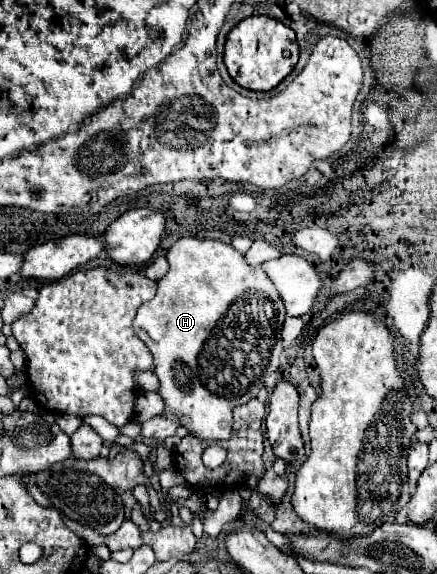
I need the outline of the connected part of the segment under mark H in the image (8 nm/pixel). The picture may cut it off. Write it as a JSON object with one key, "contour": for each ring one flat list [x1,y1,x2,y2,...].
{"contour":[[179,238,167,252,169,272,157,282,157,296,145,302,135,316,135,334,153,354,153,370,159,378,157,394,165,402,163,416,177,420,199,440,229,440,233,408,257,398,263,388,265,370,273,354,281,354,281,328,285,320,277,288,263,276,261,266,249,266,243,254,219,240]]}

